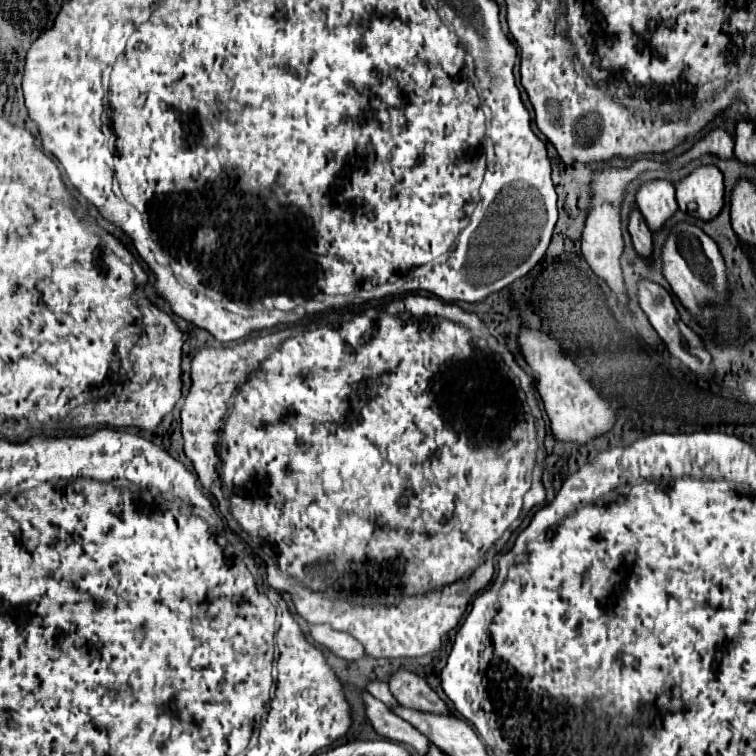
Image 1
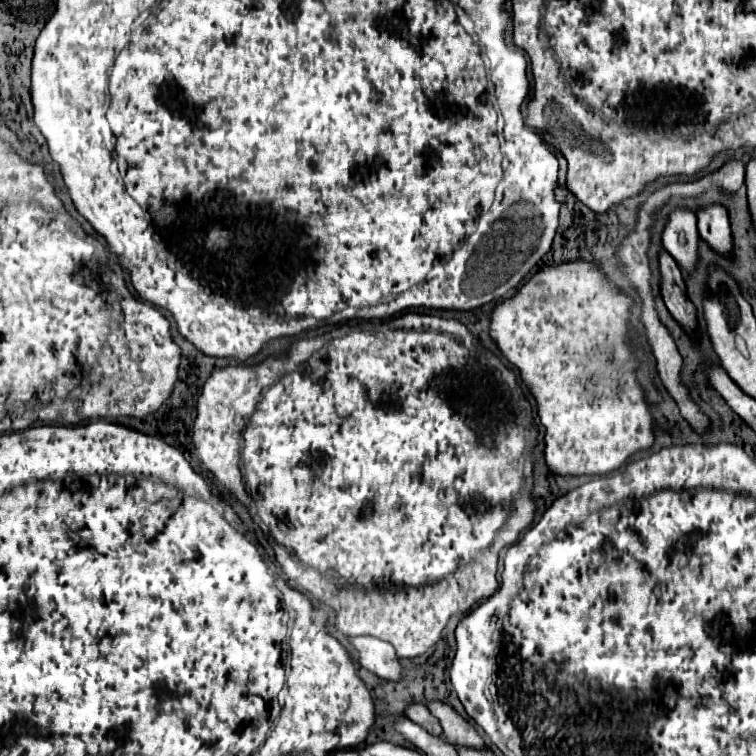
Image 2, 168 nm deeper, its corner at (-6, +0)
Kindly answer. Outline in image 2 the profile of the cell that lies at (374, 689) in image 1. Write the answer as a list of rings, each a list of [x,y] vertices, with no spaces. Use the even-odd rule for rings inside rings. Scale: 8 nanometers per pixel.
[[[412,704],[412,706],[406,708],[406,716],[408,716],[414,724],[418,724],[420,728],[424,728],[428,734],[432,734],[432,736],[442,736],[442,726],[438,724],[436,716],[432,716],[426,706],[422,706],[422,704]]]

